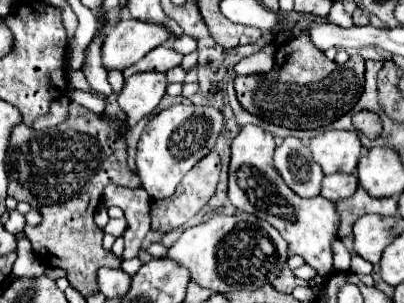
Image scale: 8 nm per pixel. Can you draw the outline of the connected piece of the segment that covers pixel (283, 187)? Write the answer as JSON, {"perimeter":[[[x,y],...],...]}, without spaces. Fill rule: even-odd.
{"perimeter":[[[246,125],[232,141],[232,159],[228,175],[228,197],[236,209],[264,217],[272,227],[280,229],[280,235],[288,241],[292,253],[304,257],[318,275],[326,277],[332,271],[332,243],[338,239],[340,215],[336,203],[324,197],[302,199],[280,177],[272,165],[274,137],[270,131],[258,125]]]}

